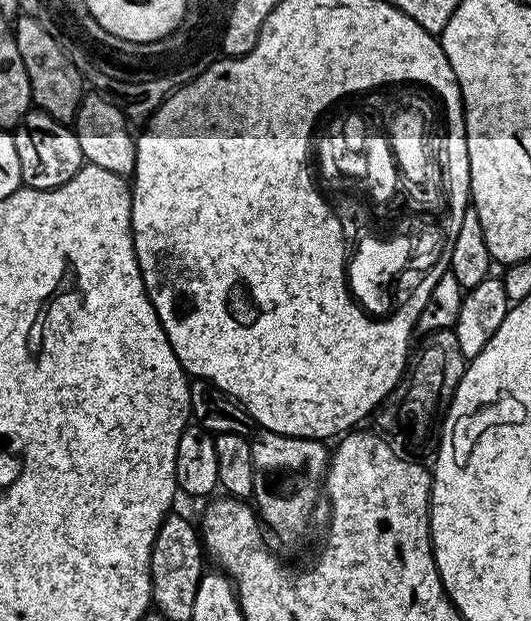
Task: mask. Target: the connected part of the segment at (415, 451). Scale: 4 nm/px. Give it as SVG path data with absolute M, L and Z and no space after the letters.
M455 330L435 331L423 336L424 348L410 363L410 370L401 384L387 400L388 423L392 432L386 438L390 449L400 459L411 463L424 463L435 456L440 445L438 428L443 424L454 393L464 376L466 360L462 349L458 349L458 337Z

